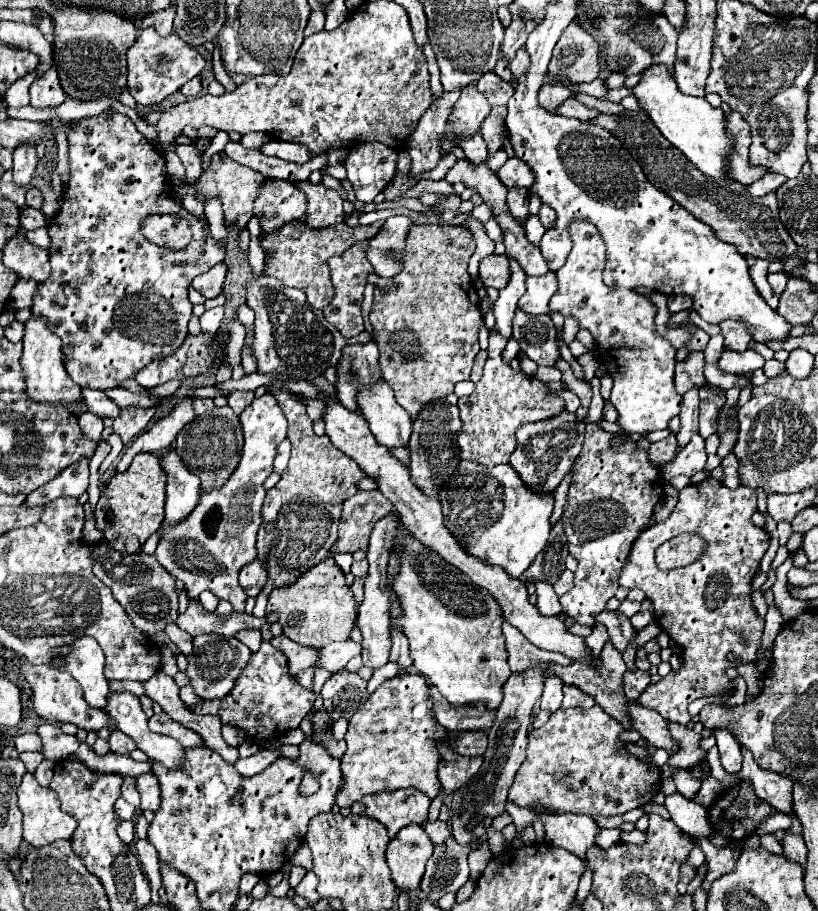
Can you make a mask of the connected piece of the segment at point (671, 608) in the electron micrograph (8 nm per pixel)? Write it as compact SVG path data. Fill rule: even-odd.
M707 478L697 486L687 486L679 492L679 502L671 516L665 522L657 522L635 540L629 560L619 576L619 584L627 590L639 588L645 592L645 596L655 606L655 622L661 624L661 628L669 634L671 640L675 640L681 648L681 668L673 670L669 676L661 678L655 684L649 684L641 696L635 700L645 708L657 710L667 722L677 724L689 724L691 714L687 712L687 706L703 696L725 696L735 692L733 682L727 678L725 670L735 666L735 662L755 662L757 650L761 646L763 626L765 622L759 618L759 614L753 608L751 602L751 582L759 574L759 564L763 554L769 548L769 534L763 528L757 528L751 524L751 516L757 510L757 494L753 488L739 486L737 490L729 490L721 480ZM683 532L699 532L701 540L707 542L707 548L703 554L691 562L685 568L675 570L659 570L655 566L655 548L663 542L671 540L671 536L683 534Z

